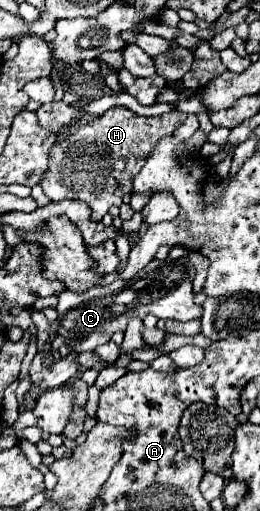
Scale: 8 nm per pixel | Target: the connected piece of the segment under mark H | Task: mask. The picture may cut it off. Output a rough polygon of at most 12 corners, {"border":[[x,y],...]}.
{"border":[[124,106],[50,150],[52,202],[100,222],[184,114]]}

